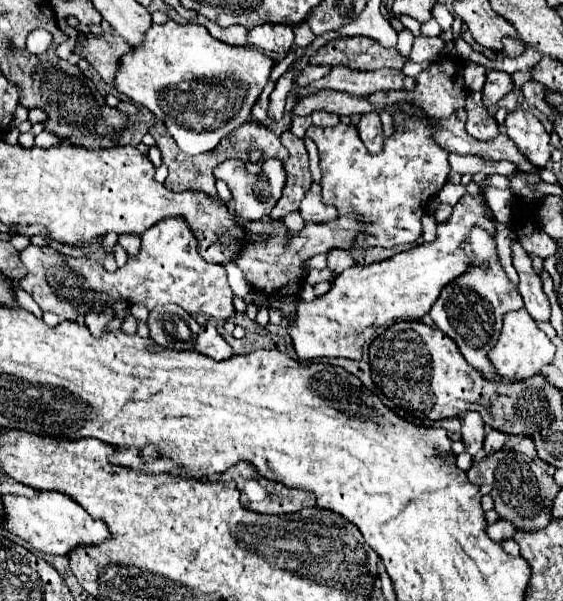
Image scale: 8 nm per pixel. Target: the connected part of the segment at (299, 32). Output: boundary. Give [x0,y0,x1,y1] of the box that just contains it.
[292,22,316,48]

